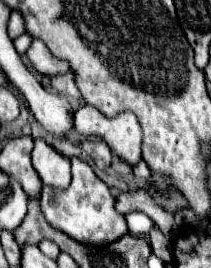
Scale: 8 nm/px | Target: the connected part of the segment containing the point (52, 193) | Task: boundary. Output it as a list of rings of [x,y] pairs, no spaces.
[[[79,158],[71,160],[71,172],[73,172],[73,180],[67,190],[49,190],[49,186],[43,186],[41,190],[39,200],[41,200],[41,208],[47,222],[53,228],[71,236],[73,240],[81,244],[91,244],[91,246],[105,246],[125,236],[127,234],[125,220],[121,214],[113,210],[115,198],[111,196],[107,184],[101,182],[91,170],[91,166]]]

